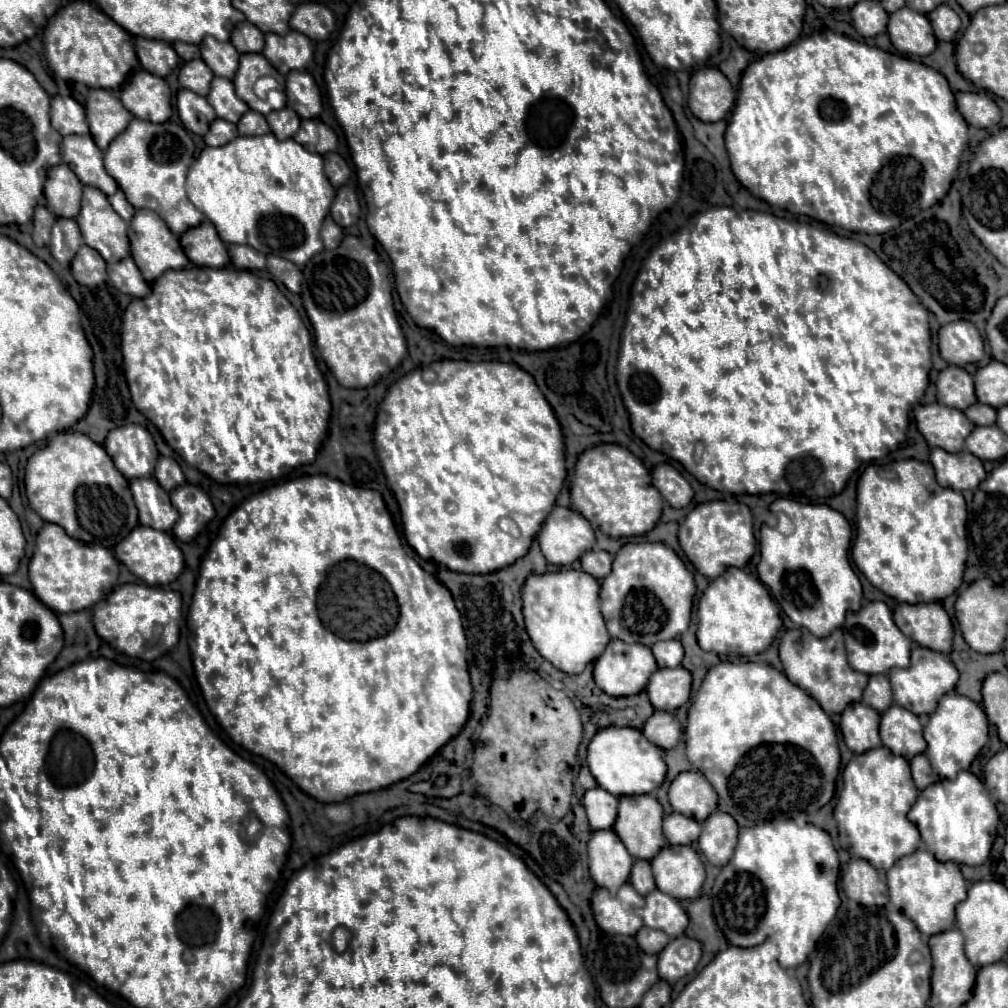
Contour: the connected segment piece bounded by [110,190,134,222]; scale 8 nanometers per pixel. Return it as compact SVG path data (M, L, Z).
M118 190L116 194L110 196L110 204L112 204L112 208L114 208L126 222L130 222L130 218L134 216L134 206L126 200L126 196L124 196L122 190Z

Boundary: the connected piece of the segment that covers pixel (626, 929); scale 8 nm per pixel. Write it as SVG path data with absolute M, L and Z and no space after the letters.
M622 884L616 892L598 888L592 896L592 912L598 926L608 934L634 936L642 928L638 910L644 906L644 898L630 886Z

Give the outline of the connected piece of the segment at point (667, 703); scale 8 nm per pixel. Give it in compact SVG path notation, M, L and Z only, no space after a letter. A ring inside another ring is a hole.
M658 668L648 682L648 696L656 710L676 714L676 710L688 702L692 688L692 676L686 668Z

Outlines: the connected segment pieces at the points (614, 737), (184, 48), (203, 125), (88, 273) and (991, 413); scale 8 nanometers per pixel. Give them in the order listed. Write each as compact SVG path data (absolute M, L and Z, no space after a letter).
M608 726L598 730L588 744L588 768L598 786L610 790L610 794L614 796L650 794L652 790L656 790L666 776L666 764L662 756L664 750L658 750L658 746L648 742L636 728Z
M174 42L172 46L174 46L174 50L178 52L178 56L180 56L182 60L190 60L190 58L198 58L198 56L200 56L196 44L188 44L188 42Z
M178 90L178 100L176 100L176 108L178 108L178 116L184 124L186 130L204 136L212 124L212 120L216 118L214 108L208 104L208 100L200 94L194 94L192 90Z
M82 244L72 260L72 274L74 280L82 286L98 286L108 280L106 262L98 254L98 250Z
M972 404L964 410L964 414L976 424L976 426L990 426L996 422L996 410L992 406L986 406L986 404Z

